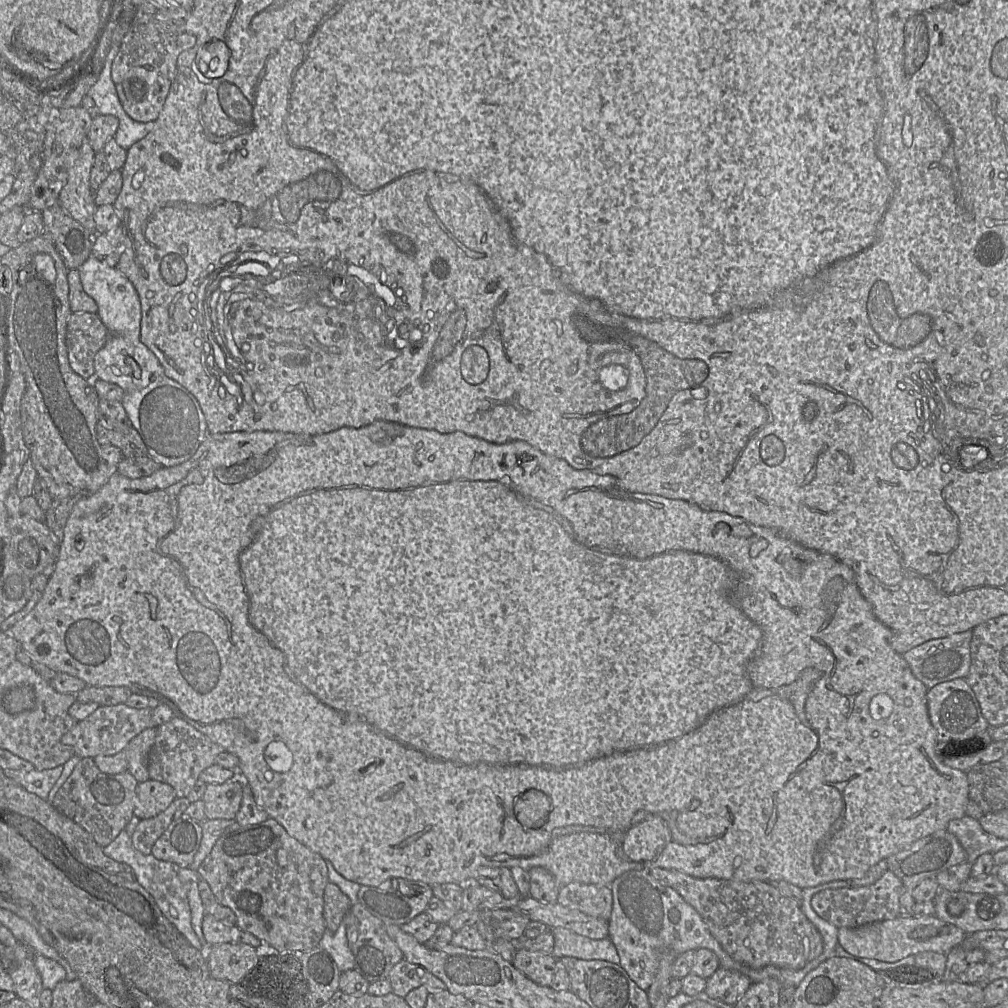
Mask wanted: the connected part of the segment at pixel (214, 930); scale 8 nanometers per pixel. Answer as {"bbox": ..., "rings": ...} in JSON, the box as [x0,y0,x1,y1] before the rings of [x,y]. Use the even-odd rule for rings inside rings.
{"bbox":[202,914,261,949],"rings":[[[205,914],[203,918],[202,931],[209,945],[240,942],[255,949],[261,945],[261,941],[256,936],[242,931],[237,925],[224,923],[210,914]]]}

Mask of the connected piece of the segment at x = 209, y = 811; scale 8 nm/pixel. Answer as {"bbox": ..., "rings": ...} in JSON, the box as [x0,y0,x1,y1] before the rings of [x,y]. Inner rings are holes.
{"bbox":[202,777,243,819],"rings":[[[240,777],[224,783],[207,784],[202,796],[207,819],[235,819],[243,798],[243,781]]]}

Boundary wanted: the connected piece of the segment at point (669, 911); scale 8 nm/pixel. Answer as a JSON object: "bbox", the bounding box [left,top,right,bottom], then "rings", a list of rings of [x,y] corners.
{"bbox":[608,870,746,993],"rings":[[[630,870],[623,873],[612,882],[611,891],[613,906],[608,937],[617,949],[620,966],[646,993],[665,954],[677,958],[688,950],[707,948],[717,955],[720,967],[737,971],[746,966],[733,960],[724,951],[695,908],[673,888],[655,880],[648,870]]]}

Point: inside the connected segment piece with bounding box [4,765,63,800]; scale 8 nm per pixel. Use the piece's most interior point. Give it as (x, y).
(39, 783)

